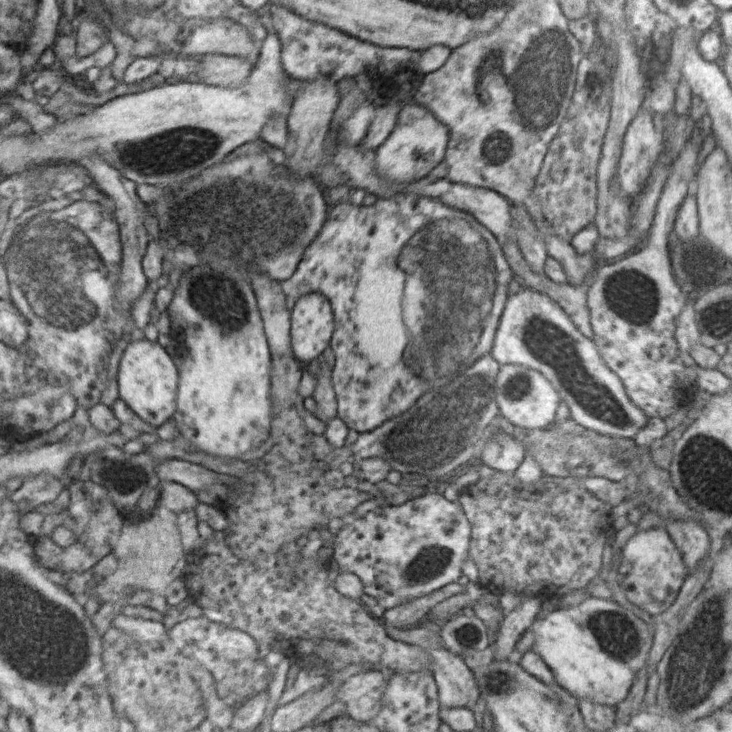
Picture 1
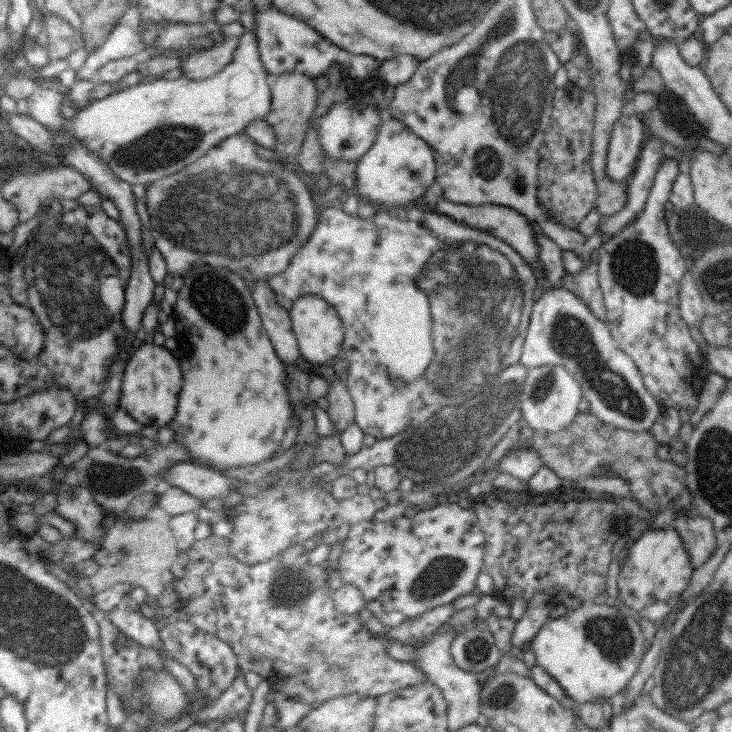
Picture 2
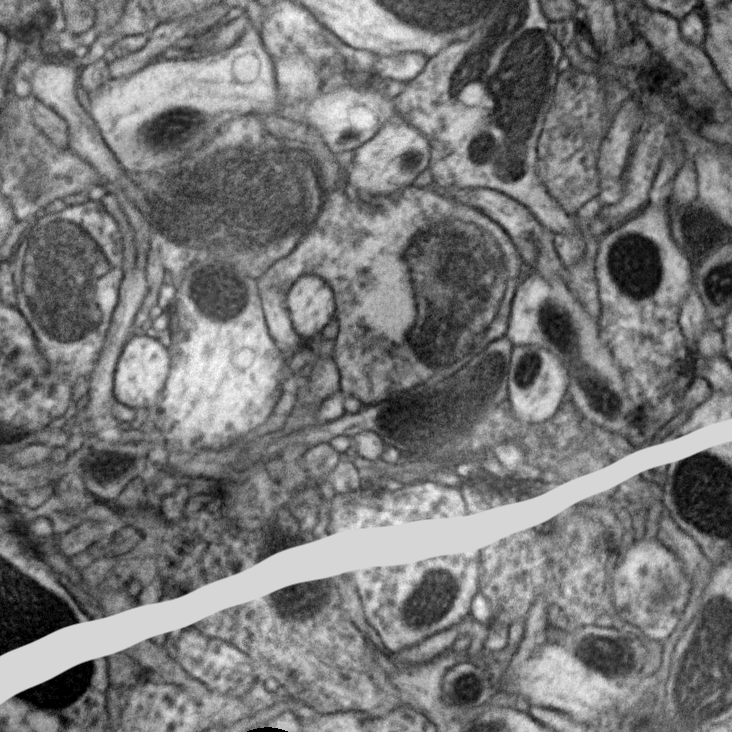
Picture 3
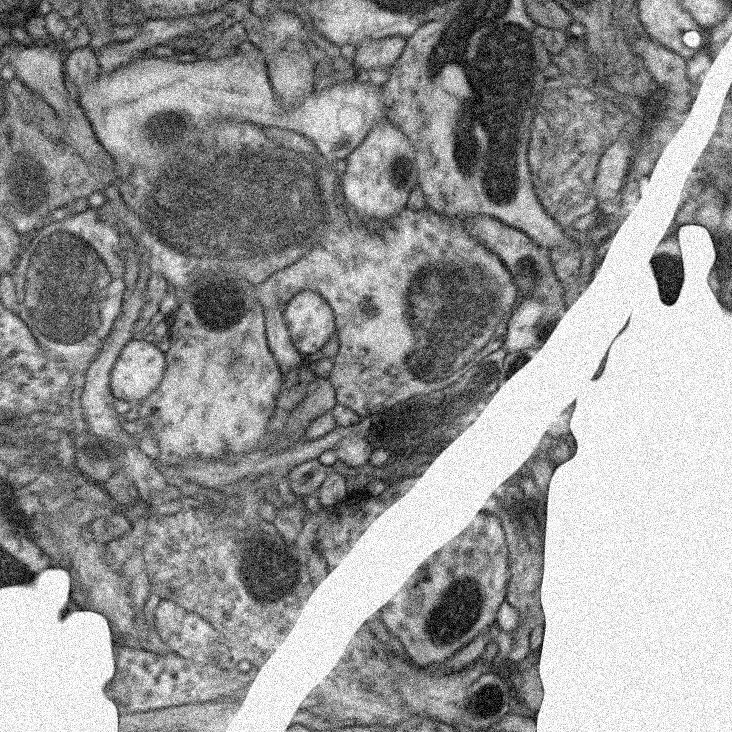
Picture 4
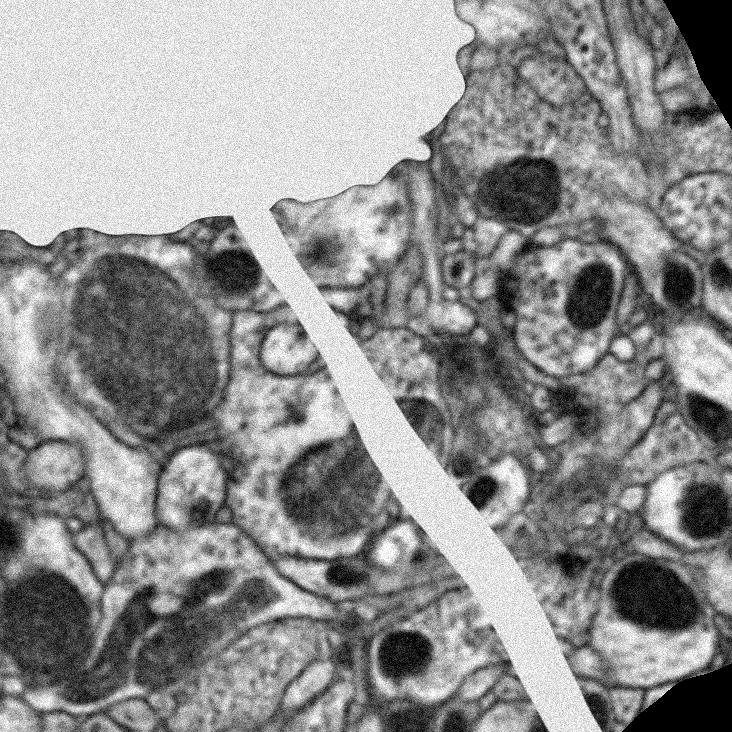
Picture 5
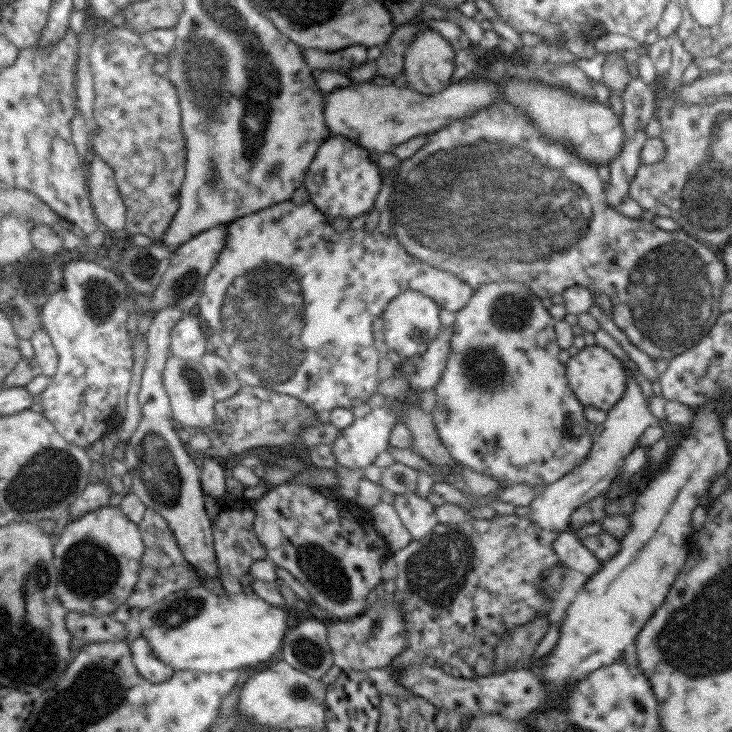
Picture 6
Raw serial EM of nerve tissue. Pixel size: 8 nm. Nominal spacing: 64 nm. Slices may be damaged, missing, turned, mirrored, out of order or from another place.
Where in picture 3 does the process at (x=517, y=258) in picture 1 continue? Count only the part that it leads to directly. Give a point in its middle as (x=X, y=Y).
(x=581, y=280)

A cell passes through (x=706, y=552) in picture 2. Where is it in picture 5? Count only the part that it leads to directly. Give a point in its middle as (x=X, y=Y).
(x=650, y=544)

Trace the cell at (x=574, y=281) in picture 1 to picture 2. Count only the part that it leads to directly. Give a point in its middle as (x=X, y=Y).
(x=484, y=108)

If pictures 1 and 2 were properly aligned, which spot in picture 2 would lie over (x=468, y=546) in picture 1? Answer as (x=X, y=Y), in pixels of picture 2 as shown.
(x=480, y=555)

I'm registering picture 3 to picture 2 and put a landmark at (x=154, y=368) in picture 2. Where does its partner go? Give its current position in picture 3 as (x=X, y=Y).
(x=145, y=358)

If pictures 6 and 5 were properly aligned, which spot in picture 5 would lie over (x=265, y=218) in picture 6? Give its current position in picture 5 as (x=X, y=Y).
(x=255, y=534)

